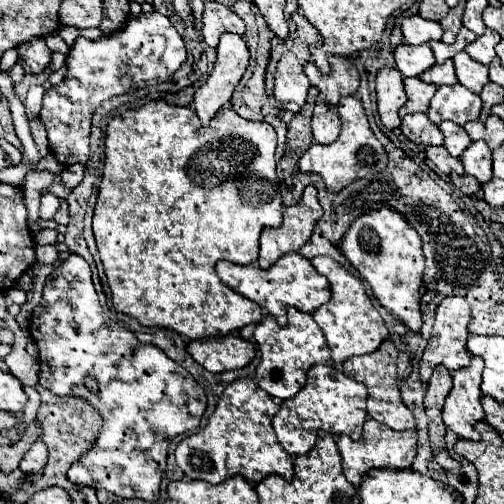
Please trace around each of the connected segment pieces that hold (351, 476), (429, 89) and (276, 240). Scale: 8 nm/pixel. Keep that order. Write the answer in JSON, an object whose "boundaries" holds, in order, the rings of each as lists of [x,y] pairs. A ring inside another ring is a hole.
{"boundaries":[[[[372,418],[364,422],[364,432],[358,440],[352,440],[348,436],[338,436],[336,440],[340,456],[342,456],[342,468],[344,476],[350,484],[358,486],[362,482],[362,476],[372,468],[396,468],[396,470],[408,470],[416,456],[416,430],[402,430],[396,432]]],[[[404,78],[404,88],[406,88],[408,102],[398,110],[400,118],[404,118],[406,114],[412,114],[412,112],[426,112],[428,104],[436,92],[436,86],[426,84],[420,78]]],[[[306,186],[298,204],[284,210],[284,220],[278,228],[264,228],[260,234],[258,266],[270,268],[286,252],[298,252],[310,238],[316,222],[322,218],[322,206],[316,198],[316,188]]]]}

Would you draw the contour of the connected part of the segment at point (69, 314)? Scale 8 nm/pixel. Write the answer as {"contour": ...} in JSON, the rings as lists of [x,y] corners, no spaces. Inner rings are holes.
{"contour":[[[72,254],[72,256],[70,256],[70,258],[68,258],[68,260],[66,260],[66,262],[62,262],[62,266],[60,266],[60,268],[56,268],[56,272],[54,272],[54,280],[48,280],[48,284],[47,284],[47,285],[45,285],[45,287],[44,287],[44,288],[43,288],[43,292],[42,292],[42,301],[41,301],[41,303],[40,303],[40,304],[39,304],[39,305],[40,305],[40,306],[36,306],[36,308],[34,308],[34,314],[32,314],[32,322],[30,322],[30,334],[32,334],[32,338],[34,338],[34,340],[36,340],[36,344],[38,344],[38,348],[40,348],[40,384],[42,384],[42,386],[44,386],[44,388],[48,388],[48,390],[52,390],[52,392],[54,392],[54,394],[58,394],[58,396],[78,396],[78,398],[82,398],[82,400],[86,400],[86,402],[92,402],[92,406],[96,406],[96,410],[98,410],[98,412],[100,412],[100,418],[102,418],[102,430],[100,430],[100,434],[98,434],[98,438],[96,438],[96,442],[94,442],[94,444],[92,444],[92,448],[90,448],[90,450],[88,450],[88,453],[87,453],[87,454],[86,454],[86,455],[85,455],[85,456],[84,456],[84,457],[83,457],[83,458],[80,458],[80,459],[79,459],[79,460],[78,460],[78,461],[77,461],[77,462],[75,462],[75,463],[74,463],[74,464],[73,464],[73,465],[72,465],[72,466],[71,466],[71,467],[70,467],[70,469],[69,469],[69,470],[68,470],[68,478],[70,478],[70,482],[72,482],[72,484],[88,484],[88,486],[92,486],[92,488],[96,488],[96,490],[98,490],[98,488],[104,488],[104,490],[108,490],[108,492],[112,492],[112,494],[116,494],[116,496],[120,496],[120,498],[140,498],[140,500],[148,500],[148,502],[154,502],[154,500],[158,500],[158,494],[160,494],[160,480],[162,480],[162,474],[164,474],[164,470],[166,470],[166,454],[168,454],[168,446],[170,446],[170,442],[172,442],[172,440],[174,440],[174,438],[176,438],[176,436],[178,436],[178,434],[184,434],[184,432],[188,432],[188,430],[194,430],[194,428],[198,428],[198,426],[200,426],[200,420],[202,420],[202,416],[204,416],[204,410],[206,410],[206,394],[204,394],[204,390],[202,390],[202,388],[200,388],[200,386],[198,386],[198,382],[196,382],[196,380],[194,380],[194,376],[192,376],[192,374],[190,374],[190,372],[188,372],[188,370],[186,370],[186,368],[182,368],[182,366],[180,366],[180,364],[176,364],[176,362],[174,362],[174,360],[170,360],[170,358],[168,358],[168,356],[166,356],[166,354],[164,354],[164,352],[162,352],[162,350],[160,350],[160,348],[156,348],[156,346],[142,346],[142,348],[138,348],[138,346],[140,346],[140,342],[138,342],[138,338],[136,338],[136,336],[134,336],[134,334],[132,334],[132,332],[130,332],[130,330],[126,330],[126,328],[114,328],[114,327],[112,327],[112,326],[114,326],[114,324],[113,324],[113,323],[112,323],[112,322],[110,322],[110,320],[109,320],[109,318],[108,318],[108,316],[106,316],[106,314],[104,314],[104,310],[102,310],[102,306],[100,306],[100,302],[98,302],[98,298],[96,298],[96,290],[94,290],[94,286],[92,286],[92,278],[90,278],[90,266],[88,266],[88,262],[86,262],[86,260],[84,260],[84,258],[82,258],[82,256],[76,256],[76,254]],[[86,378],[94,378],[94,380],[96,380],[96,382],[98,382],[98,392],[96,392],[96,396],[94,396],[94,394],[92,394],[92,392],[90,392],[90,390],[88,390],[88,388],[86,388],[86,386],[84,386],[84,380],[86,380]]]}

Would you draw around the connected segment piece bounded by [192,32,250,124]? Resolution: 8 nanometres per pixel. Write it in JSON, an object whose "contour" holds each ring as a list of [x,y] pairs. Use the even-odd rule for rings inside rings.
{"contour":[[[222,34],[218,44],[218,60],[214,64],[214,70],[210,78],[196,90],[192,108],[198,114],[202,124],[208,124],[212,116],[220,110],[220,106],[226,106],[232,98],[232,92],[242,78],[246,66],[248,66],[248,46],[238,34]]]}

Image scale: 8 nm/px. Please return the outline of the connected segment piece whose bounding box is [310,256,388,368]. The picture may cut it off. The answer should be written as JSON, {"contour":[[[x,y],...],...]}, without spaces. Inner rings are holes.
{"contour":[[[316,256],[310,262],[322,276],[328,278],[330,288],[332,288],[330,302],[320,306],[312,316],[314,316],[316,324],[320,326],[320,330],[324,332],[328,348],[332,350],[334,368],[340,368],[352,356],[362,356],[362,354],[374,352],[388,338],[388,328],[386,328],[382,316],[378,314],[378,310],[374,308],[374,304],[370,302],[364,284],[328,256]]]}

